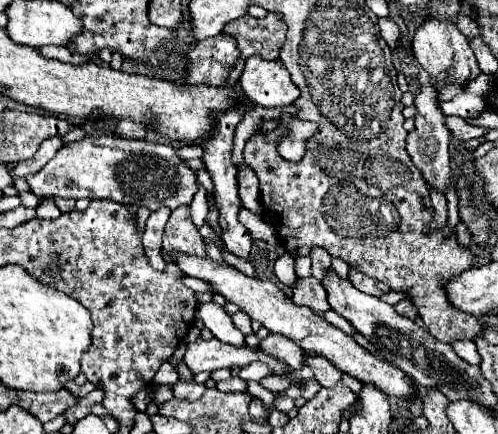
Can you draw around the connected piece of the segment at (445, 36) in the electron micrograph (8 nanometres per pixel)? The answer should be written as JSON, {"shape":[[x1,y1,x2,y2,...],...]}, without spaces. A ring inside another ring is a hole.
{"shape":[[436,19,424,21,416,29,416,35,412,39,412,49,416,53,418,63,430,73,434,85,436,85,436,75,440,71,448,71,454,79,458,79,458,83,468,83,482,73,466,37,458,31,456,23,444,23,444,21,436,21]]}

